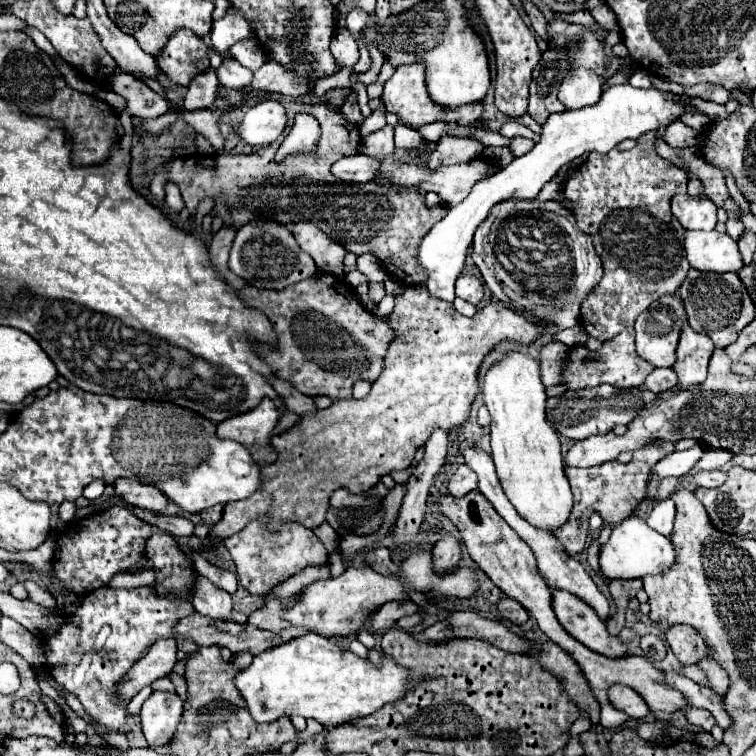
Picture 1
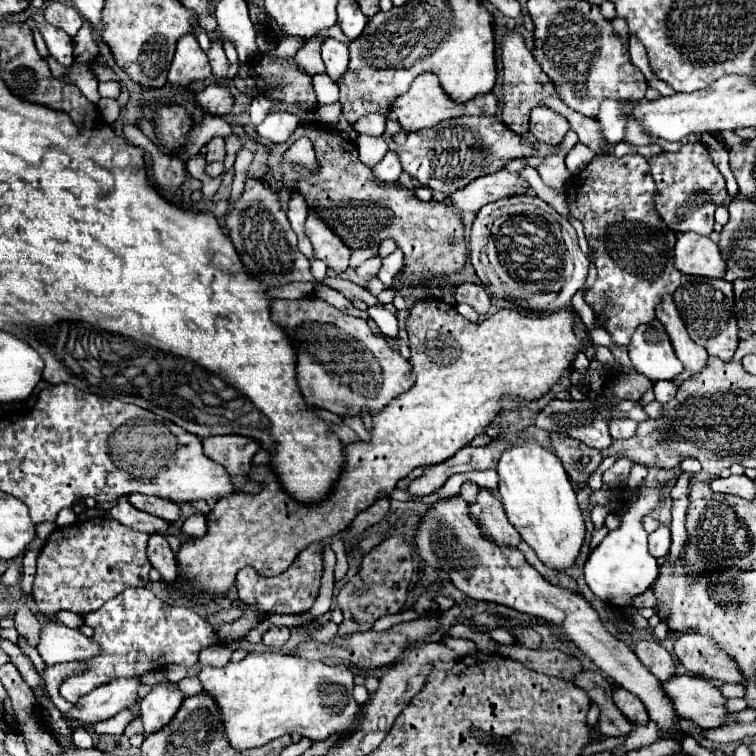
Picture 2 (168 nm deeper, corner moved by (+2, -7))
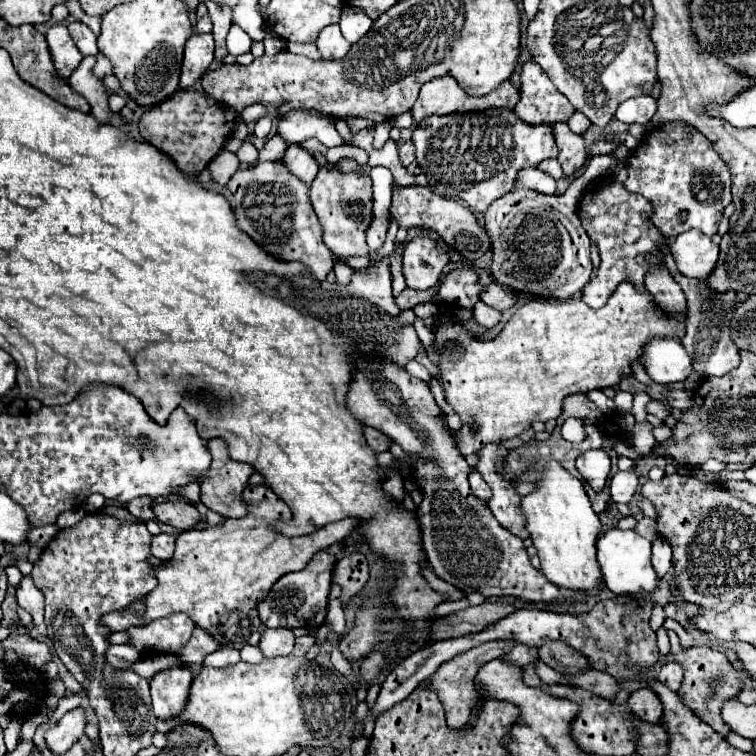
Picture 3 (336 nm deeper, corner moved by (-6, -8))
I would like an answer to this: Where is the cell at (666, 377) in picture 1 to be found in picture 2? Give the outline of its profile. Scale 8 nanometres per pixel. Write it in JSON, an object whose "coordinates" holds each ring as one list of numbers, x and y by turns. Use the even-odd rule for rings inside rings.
{"coordinates":[[657,381,654,383,655,399,660,403,668,403,676,395,676,385,672,381]]}

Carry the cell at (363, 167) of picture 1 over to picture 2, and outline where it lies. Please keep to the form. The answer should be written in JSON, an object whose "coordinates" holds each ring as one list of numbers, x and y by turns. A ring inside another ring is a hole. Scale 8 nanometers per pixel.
{"coordinates":[[388,151,384,155,384,159,372,169,372,173,380,183,396,183,402,173,402,165,400,165,398,155,394,151]]}

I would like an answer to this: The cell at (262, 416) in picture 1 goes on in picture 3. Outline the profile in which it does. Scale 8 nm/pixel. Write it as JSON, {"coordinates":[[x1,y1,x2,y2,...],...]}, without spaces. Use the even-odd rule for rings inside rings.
{"coordinates":[[214,438,208,442,208,450,212,454,212,466,208,476,202,480,202,504,206,504,212,512,218,512,224,518,242,518,248,510,248,502,242,500,242,492,248,484,248,478,254,474,254,466,246,462,236,462,228,454,228,446,222,438]]}

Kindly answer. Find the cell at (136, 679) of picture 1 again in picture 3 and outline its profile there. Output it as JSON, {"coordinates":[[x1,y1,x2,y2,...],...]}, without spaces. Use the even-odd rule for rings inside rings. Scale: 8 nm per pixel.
{"coordinates":[[74,708,70,712,64,714,64,718,46,734,46,744,52,752,56,754,64,754,66,750,72,748,74,742,78,742,78,738,86,732,88,726,88,708]]}

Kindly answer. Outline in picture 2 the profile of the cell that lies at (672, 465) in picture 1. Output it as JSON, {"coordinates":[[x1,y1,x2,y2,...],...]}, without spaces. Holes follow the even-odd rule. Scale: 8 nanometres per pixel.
{"coordinates":[[642,487,638,491,638,501,630,505,630,511,622,517,624,523,616,531,610,531,604,537,604,541,590,553,584,565,586,585,592,589,596,597,606,601,608,605,628,607,636,595,650,589,658,579,660,567,658,561,648,553,648,543,646,543,648,535,642,529,642,517,659,508,661,491,660,487]]}

